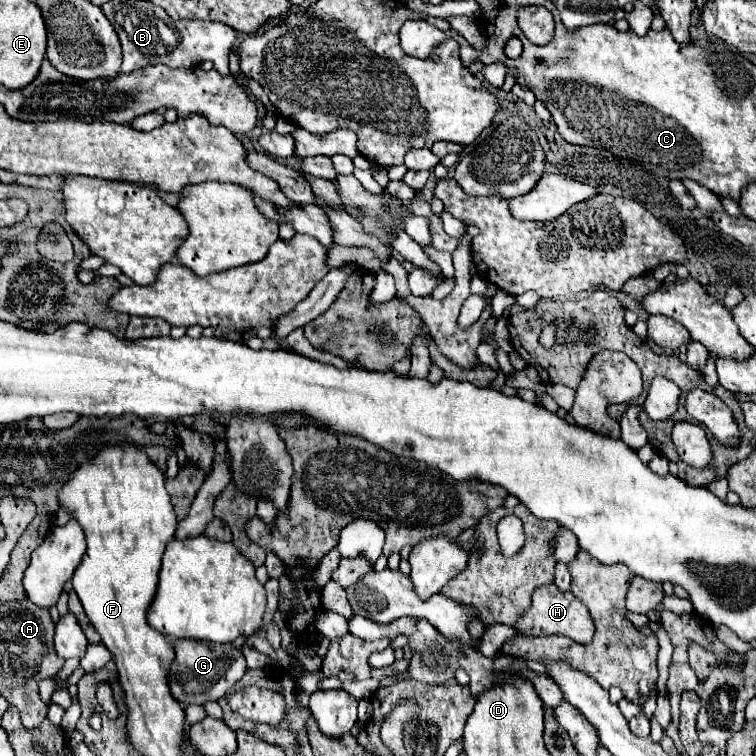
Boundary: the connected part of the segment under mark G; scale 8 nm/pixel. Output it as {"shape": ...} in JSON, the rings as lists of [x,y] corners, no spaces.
{"shape":[[[178,640],[174,644],[174,660],[168,670],[168,684],[172,696],[180,704],[206,704],[220,700],[244,676],[246,660],[234,644],[200,644],[200,640]]]}

